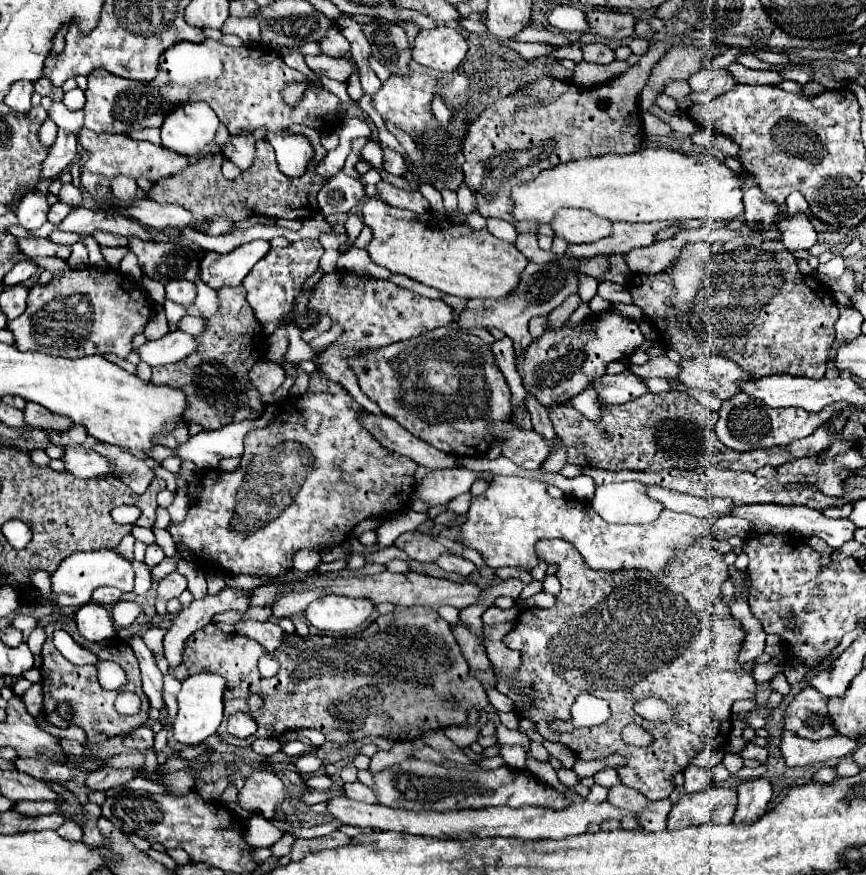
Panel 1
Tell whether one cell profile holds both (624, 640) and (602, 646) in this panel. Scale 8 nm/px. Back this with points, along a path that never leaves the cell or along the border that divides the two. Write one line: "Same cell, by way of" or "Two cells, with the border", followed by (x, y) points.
Same cell, by way of (613, 645)

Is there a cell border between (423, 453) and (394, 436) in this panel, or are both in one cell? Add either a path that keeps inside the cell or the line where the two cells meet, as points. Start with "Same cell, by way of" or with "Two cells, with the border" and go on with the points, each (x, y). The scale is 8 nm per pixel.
Same cell, by way of (409, 448)

